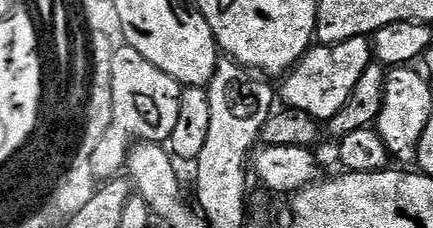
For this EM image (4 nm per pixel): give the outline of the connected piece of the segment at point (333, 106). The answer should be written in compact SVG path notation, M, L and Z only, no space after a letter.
M353 37L335 45L315 44L313 47L307 49L304 56L299 59L297 65L281 78L281 81L283 80L282 89L280 85L281 104L291 109L304 111L317 122L325 123L330 120L332 115L336 115L336 111L340 111L340 107L344 107L348 103L348 99L352 95L356 83L360 83L360 75L364 75L364 71L371 63L372 45L365 37Z

